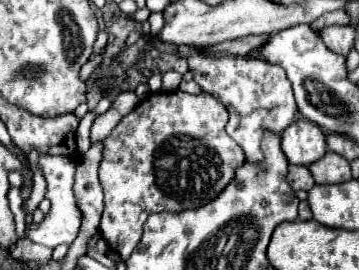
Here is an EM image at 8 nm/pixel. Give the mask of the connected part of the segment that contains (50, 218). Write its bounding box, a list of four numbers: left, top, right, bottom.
[26,155,80,247]

